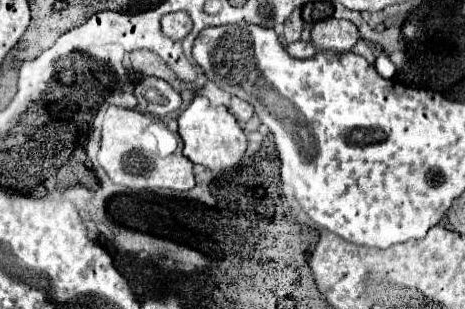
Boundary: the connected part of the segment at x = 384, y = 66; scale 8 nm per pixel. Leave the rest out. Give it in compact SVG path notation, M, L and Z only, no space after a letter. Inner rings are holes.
M380 53L378 57L376 57L376 63L374 63L374 67L376 67L376 71L384 77L384 79L390 79L394 73L396 73L396 67L394 67L394 63L388 59L388 55L384 55L384 53Z

